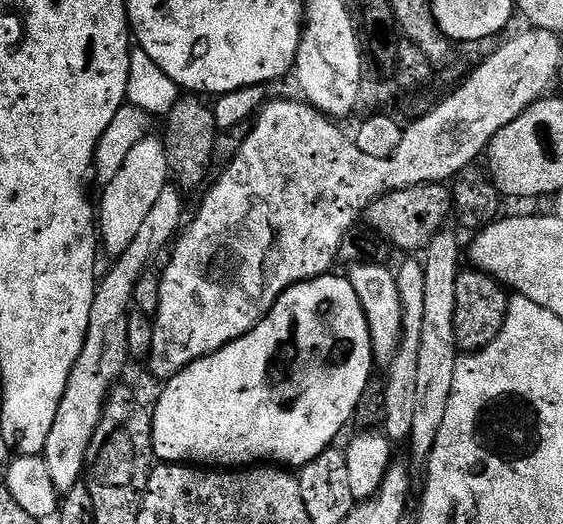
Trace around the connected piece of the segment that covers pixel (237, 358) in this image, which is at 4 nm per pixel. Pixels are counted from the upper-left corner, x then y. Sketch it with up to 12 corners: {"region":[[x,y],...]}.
{"region":[[346,276],[289,287],[153,405],[163,463],[302,467],[373,380]]}

